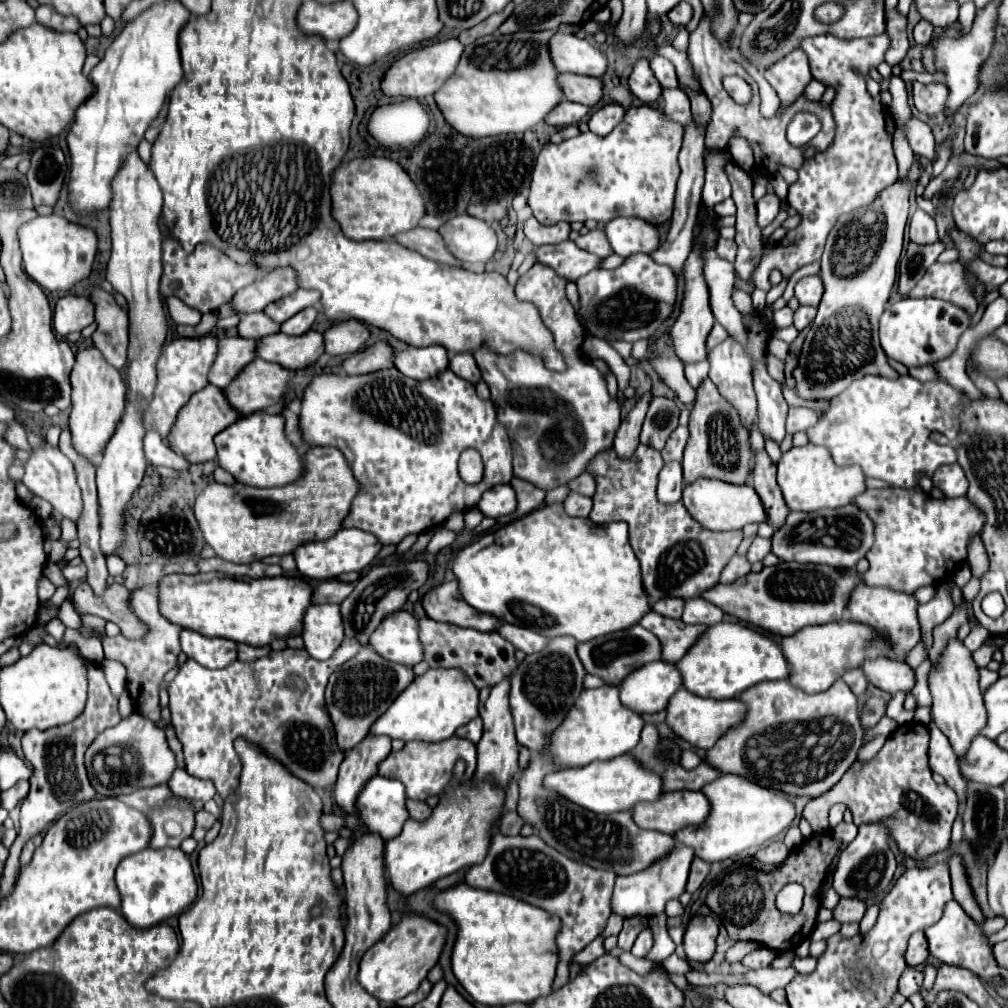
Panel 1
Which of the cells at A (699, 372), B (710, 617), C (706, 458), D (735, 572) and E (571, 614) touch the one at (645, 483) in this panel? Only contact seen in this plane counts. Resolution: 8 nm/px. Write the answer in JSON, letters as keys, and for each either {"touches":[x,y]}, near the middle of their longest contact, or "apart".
{"A":"apart","B":{"touches":[694,597]},"C":"apart","D":{"touches":[725,566]},"E":{"touches":[631,548]}}

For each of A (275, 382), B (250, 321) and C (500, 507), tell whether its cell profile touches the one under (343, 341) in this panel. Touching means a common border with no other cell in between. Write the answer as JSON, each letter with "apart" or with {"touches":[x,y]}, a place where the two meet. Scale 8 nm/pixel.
{"A":"apart","B":"apart","C":"apart"}

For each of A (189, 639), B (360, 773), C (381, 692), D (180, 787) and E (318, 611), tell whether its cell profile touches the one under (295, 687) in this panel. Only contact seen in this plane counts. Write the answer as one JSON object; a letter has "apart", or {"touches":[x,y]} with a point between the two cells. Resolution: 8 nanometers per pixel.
{"A":{"touches":[210,668]},"B":{"touches":[338,770]},"C":{"touches":[326,704]},"D":{"touches":[202,779]},"E":{"touches":[325,659]}}

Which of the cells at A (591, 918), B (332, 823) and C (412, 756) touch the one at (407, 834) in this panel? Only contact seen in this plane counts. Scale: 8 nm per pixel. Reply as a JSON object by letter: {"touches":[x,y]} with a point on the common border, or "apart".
{"A":{"touches":[485,853]},"B":"apart","C":{"touches":[448,788]}}

